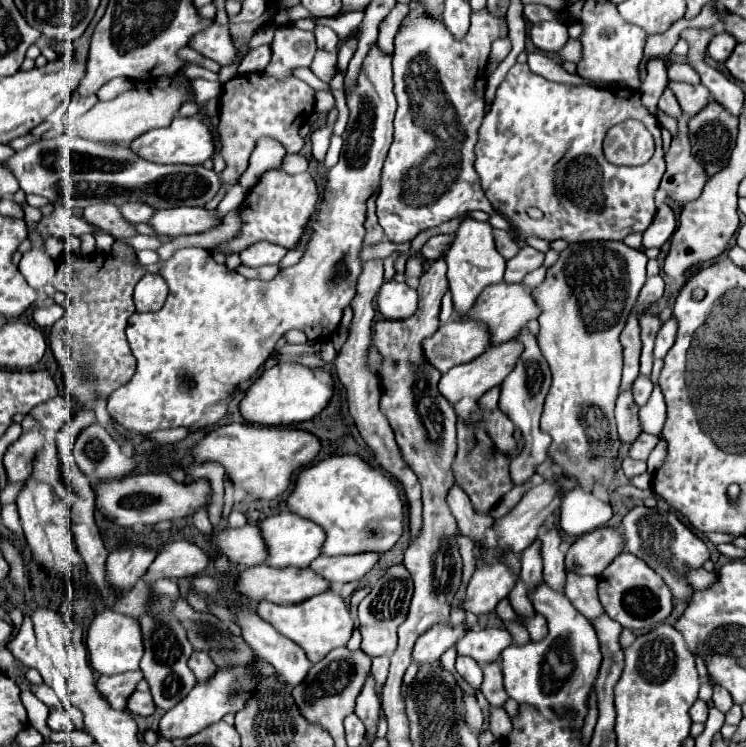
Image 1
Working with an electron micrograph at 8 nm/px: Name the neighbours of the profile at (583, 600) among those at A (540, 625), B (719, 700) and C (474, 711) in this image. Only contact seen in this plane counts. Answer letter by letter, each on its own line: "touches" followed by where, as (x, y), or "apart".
A: apart
B: apart
C: apart

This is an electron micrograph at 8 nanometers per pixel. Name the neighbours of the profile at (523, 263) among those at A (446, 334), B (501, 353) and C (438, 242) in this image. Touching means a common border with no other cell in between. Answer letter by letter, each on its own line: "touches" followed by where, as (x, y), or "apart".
A: apart
B: apart
C: apart

